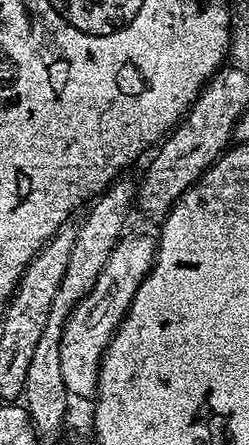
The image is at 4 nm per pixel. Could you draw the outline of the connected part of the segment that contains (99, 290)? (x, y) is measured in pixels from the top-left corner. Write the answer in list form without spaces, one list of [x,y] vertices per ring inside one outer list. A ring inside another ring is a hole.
[[[130,233],[122,236],[113,247],[93,289],[74,307],[62,331],[62,378],[73,398],[96,397],[100,360],[104,358],[116,329],[124,321],[138,287],[148,278],[152,264],[156,262],[157,238],[148,233]]]

